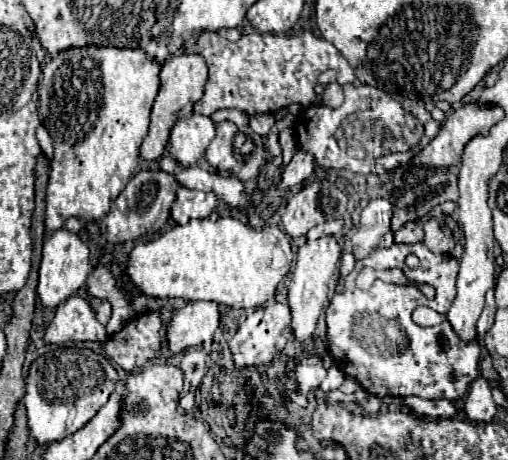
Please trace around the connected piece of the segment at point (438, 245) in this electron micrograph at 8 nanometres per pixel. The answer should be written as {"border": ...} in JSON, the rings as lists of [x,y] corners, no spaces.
{"border":[[[452,215],[430,217],[424,223],[424,245],[432,251],[452,253],[454,245],[462,241],[462,231]]]}

